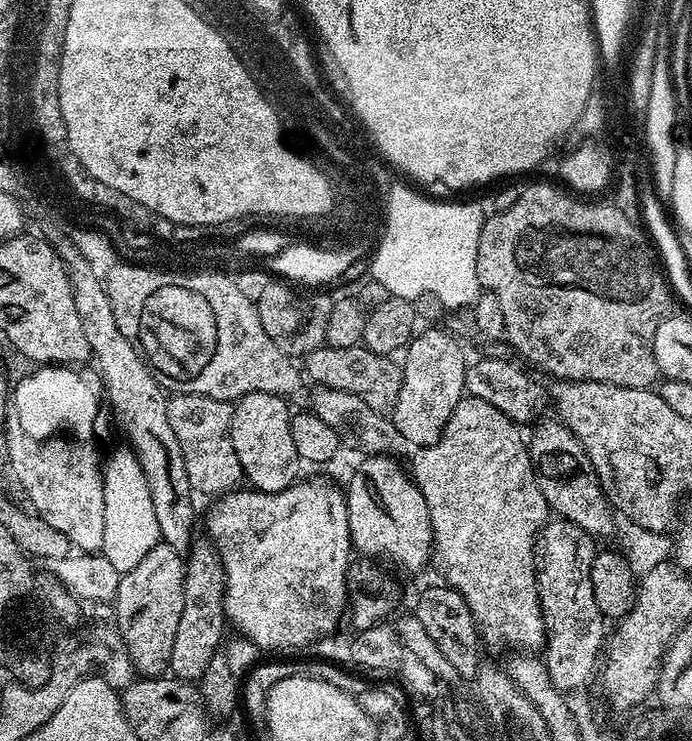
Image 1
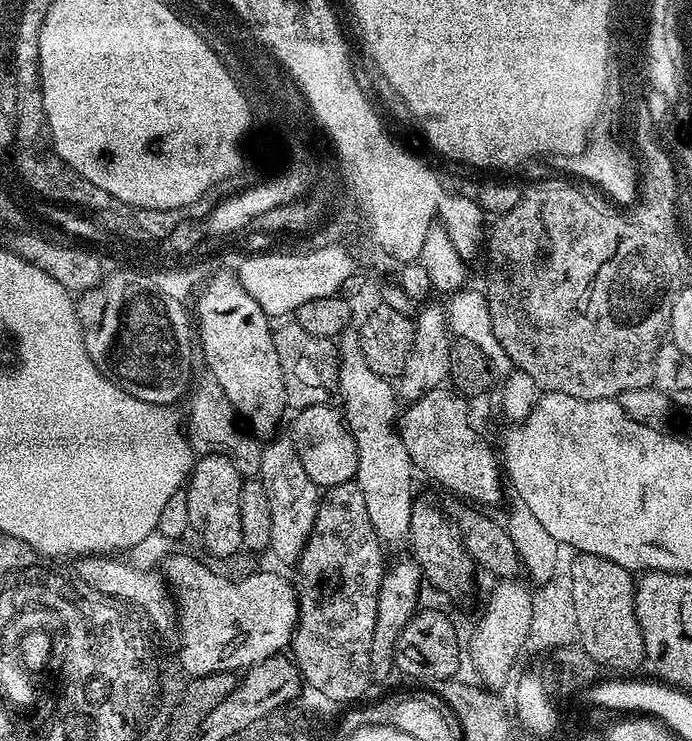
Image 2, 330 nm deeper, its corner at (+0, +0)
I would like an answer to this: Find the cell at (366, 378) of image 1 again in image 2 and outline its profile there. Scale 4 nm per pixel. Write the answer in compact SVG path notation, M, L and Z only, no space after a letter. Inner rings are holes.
M284 322L273 331L274 350L278 350L278 363L282 365L282 382L286 386L287 407L292 410L332 404L339 382L337 345L326 338L314 338L295 322Z

